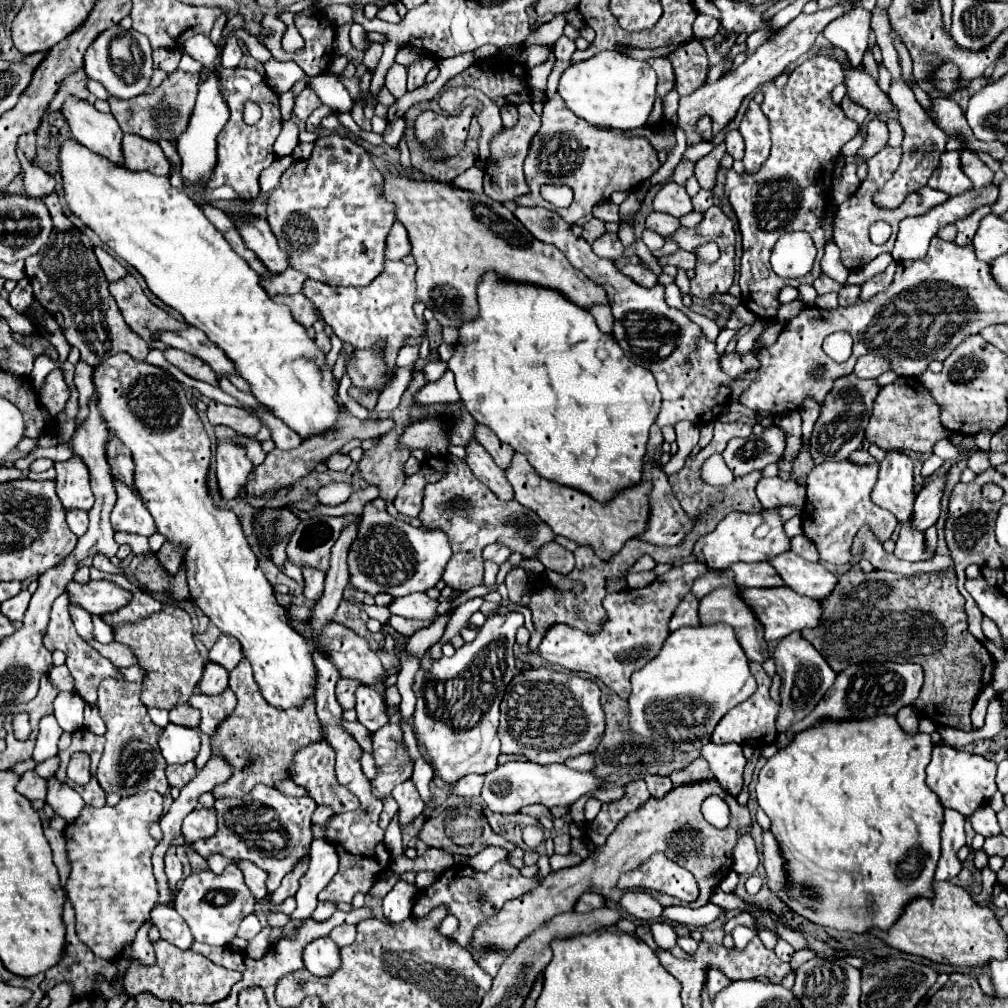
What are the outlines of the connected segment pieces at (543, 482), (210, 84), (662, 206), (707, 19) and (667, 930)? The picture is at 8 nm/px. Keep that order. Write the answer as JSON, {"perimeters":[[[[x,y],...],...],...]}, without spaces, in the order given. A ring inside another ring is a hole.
{"perimeters":[[[[518,453],[514,455],[512,465],[506,471],[506,477],[514,487],[514,499],[524,507],[528,507],[530,511],[534,511],[536,515],[540,515],[540,519],[548,523],[548,527],[552,527],[554,535],[562,535],[578,545],[592,547],[592,551],[604,561],[616,555],[616,551],[620,551],[626,541],[646,531],[652,481],[642,481],[640,485],[630,487],[628,491],[622,491],[620,495],[616,495],[616,499],[612,499],[608,505],[602,505],[582,491],[576,491],[572,487],[564,487],[560,483],[540,477],[530,467],[526,457]]],[[[212,71],[208,75],[208,81],[204,85],[200,85],[198,91],[198,99],[194,105],[194,111],[190,115],[188,127],[184,133],[180,133],[178,137],[178,155],[182,159],[182,175],[188,177],[194,185],[204,183],[204,179],[208,179],[208,175],[214,171],[216,165],[216,135],[220,133],[220,129],[224,127],[224,123],[228,121],[228,105],[224,103],[220,91],[218,91],[218,75],[216,71]]],[[[670,181],[662,186],[653,200],[653,209],[657,212],[668,213],[672,217],[682,217],[694,211],[690,197],[684,187]]],[[[698,15],[696,21],[694,21],[694,35],[698,39],[710,39],[718,33],[718,27],[720,27],[720,21],[710,17],[710,15]]],[[[656,921],[650,925],[650,929],[652,929],[654,941],[660,945],[660,949],[670,949],[676,945],[676,933],[674,933],[674,927],[670,923]]]]}

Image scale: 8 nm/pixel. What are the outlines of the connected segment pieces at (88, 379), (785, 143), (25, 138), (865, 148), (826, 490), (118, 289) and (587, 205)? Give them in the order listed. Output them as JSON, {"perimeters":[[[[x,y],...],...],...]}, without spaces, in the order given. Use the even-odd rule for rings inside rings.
{"perimeters":[[[[80,361],[76,365],[74,383],[76,383],[76,389],[80,391],[80,413],[78,413],[78,419],[76,419],[76,425],[78,425],[80,421],[86,419],[86,415],[88,415],[88,399],[94,393],[94,387],[92,387],[92,367],[86,365],[84,361]]],[[[814,57],[798,65],[792,73],[790,79],[784,87],[776,87],[774,81],[762,83],[762,111],[768,115],[772,121],[772,153],[768,163],[762,165],[762,169],[754,175],[738,175],[734,169],[728,171],[726,177],[726,199],[732,203],[732,209],[738,215],[740,221],[740,231],[742,231],[742,265],[740,265],[740,289],[742,289],[742,305],[752,311],[760,319],[774,319],[778,313],[778,293],[786,285],[800,285],[800,283],[812,283],[816,277],[820,277],[820,259],[824,255],[824,231],[820,227],[820,215],[824,213],[830,197],[830,187],[832,187],[832,171],[834,163],[840,155],[840,149],[844,143],[848,143],[856,133],[858,125],[848,119],[838,103],[832,101],[832,89],[844,81],[842,67],[838,61],[830,57]],[[790,231],[806,231],[818,249],[814,267],[808,275],[798,277],[798,279],[782,279],[778,277],[772,267],[770,267],[770,251],[778,237],[782,233]]],[[[35,131],[24,133],[20,139],[18,139],[18,147],[26,153],[28,159],[34,159],[36,155],[36,133]]],[[[874,117],[870,123],[868,123],[868,137],[864,141],[864,145],[858,149],[856,157],[862,159],[862,161],[868,161],[872,155],[876,155],[882,147],[886,147],[888,143],[888,129],[886,129],[886,123],[878,117]]],[[[826,461],[810,471],[806,485],[806,507],[802,511],[802,531],[816,545],[820,561],[832,565],[850,563],[852,543],[862,527],[870,529],[882,543],[894,533],[898,525],[896,517],[890,511],[874,505],[870,499],[878,469],[878,463],[856,465],[852,461]]],[[[132,275],[110,283],[110,293],[116,299],[128,327],[146,341],[150,341],[154,331],[178,331],[186,325],[182,321],[168,319],[164,309],[152,305]]],[[[556,93],[544,103],[542,125],[532,137],[532,145],[528,149],[524,171],[526,181],[532,185],[532,193],[516,197],[514,203],[518,207],[548,207],[548,201],[540,195],[542,185],[568,185],[574,191],[574,201],[568,209],[556,209],[560,217],[568,225],[574,225],[580,217],[588,215],[594,205],[600,201],[608,201],[616,191],[632,191],[640,187],[652,173],[656,173],[660,161],[656,157],[656,149],[642,137],[626,137],[616,129],[598,129],[580,117],[568,111],[564,99]]]]}

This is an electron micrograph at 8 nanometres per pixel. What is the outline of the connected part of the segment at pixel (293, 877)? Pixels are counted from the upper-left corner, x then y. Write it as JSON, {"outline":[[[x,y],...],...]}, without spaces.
{"outline":[[[302,859],[302,861],[294,867],[294,871],[284,877],[282,885],[272,893],[270,903],[272,903],[272,905],[280,905],[280,903],[284,903],[284,899],[292,897],[292,895],[298,891],[298,879],[300,879],[300,875],[304,875],[306,869],[308,869],[308,859]]]}

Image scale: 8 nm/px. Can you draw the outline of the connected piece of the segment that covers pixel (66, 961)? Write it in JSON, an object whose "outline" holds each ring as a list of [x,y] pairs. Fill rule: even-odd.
{"outline":[[[66,901],[64,905],[64,923],[66,923],[66,953],[64,953],[64,959],[46,971],[46,979],[42,981],[42,991],[48,993],[54,985],[62,983],[62,981],[70,981],[74,985],[74,997],[76,999],[90,999],[94,997],[94,987],[96,987],[96,977],[98,975],[104,975],[106,981],[112,981],[116,977],[116,961],[104,961],[104,959],[98,959],[76,935],[76,919],[74,919],[74,909],[70,905],[70,901]]]}

